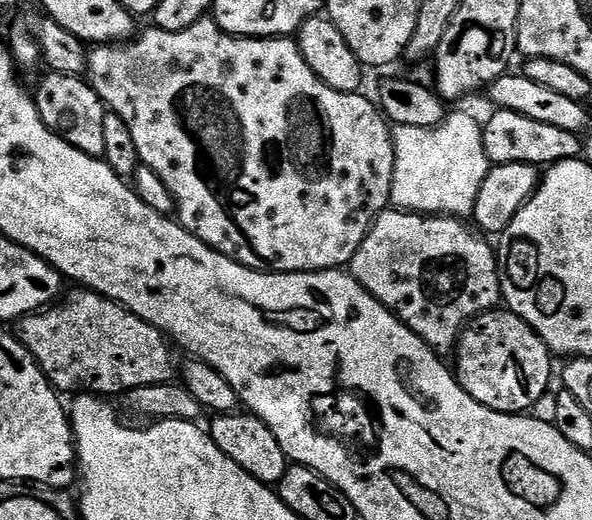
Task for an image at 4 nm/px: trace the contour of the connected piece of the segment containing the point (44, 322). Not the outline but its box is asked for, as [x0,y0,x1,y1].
[17,291,177,398]

